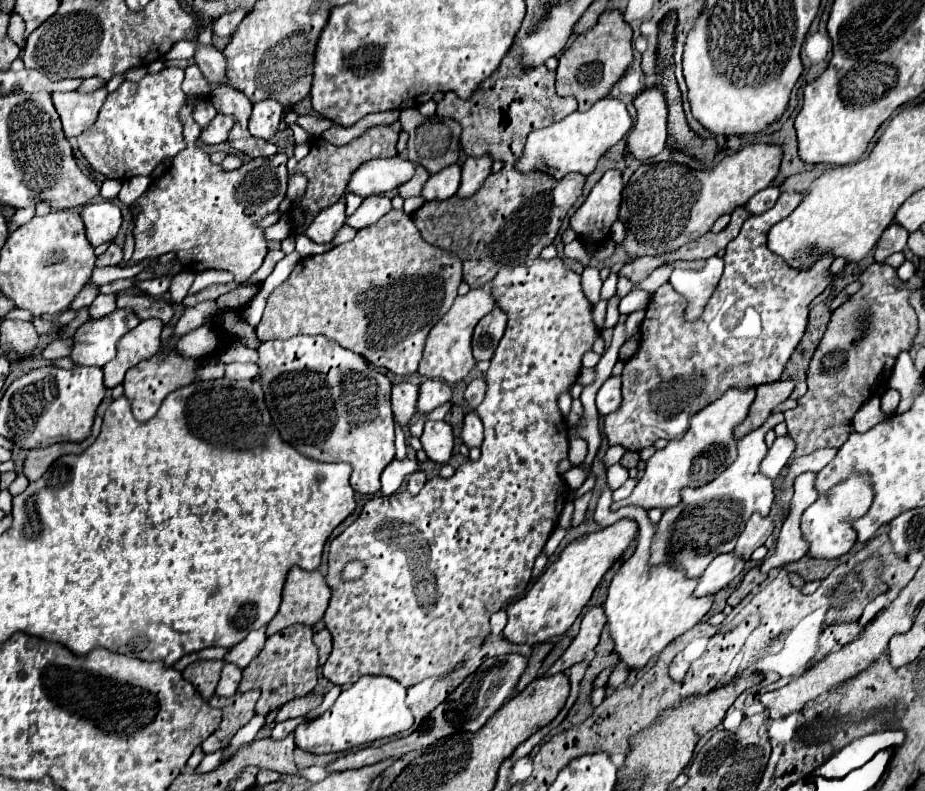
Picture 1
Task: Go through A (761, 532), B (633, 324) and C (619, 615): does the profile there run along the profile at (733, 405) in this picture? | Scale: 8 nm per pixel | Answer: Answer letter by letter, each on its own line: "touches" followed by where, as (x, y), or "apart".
A: apart
B: apart
C: touches (633, 506)

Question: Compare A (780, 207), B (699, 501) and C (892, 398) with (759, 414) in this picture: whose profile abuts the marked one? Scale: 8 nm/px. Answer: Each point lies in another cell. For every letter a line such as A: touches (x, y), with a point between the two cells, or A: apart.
A: touches (769, 382)
B: touches (755, 430)
C: apart

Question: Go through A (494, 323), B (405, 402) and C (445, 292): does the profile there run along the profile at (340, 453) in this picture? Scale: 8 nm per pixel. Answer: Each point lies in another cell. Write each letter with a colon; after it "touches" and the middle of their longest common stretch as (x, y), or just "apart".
A: apart
B: touches (390, 403)
C: touches (333, 341)

